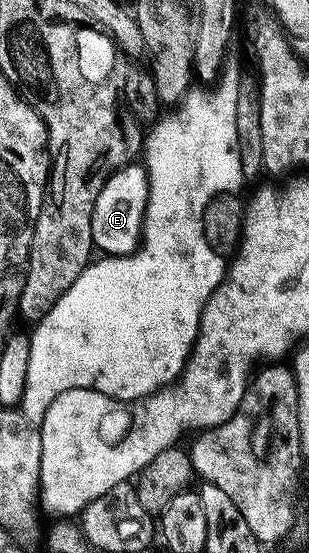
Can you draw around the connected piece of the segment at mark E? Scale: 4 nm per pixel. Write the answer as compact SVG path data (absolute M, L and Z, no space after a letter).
M128 163L118 169L101 187L101 195L97 195L97 203L93 207L93 239L92 246L100 254L112 257L126 257L134 253L143 236L143 216L147 210L147 170L142 164Z

